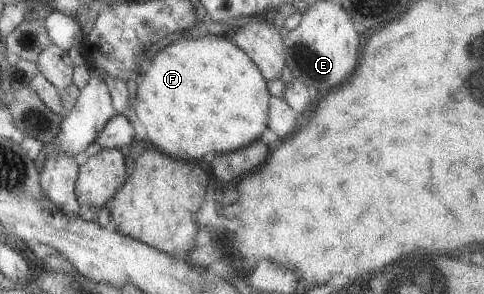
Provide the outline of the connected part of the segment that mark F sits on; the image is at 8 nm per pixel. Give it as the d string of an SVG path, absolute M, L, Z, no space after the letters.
M208 34L207 36L203 36L203 38L181 38L179 42L173 42L173 44L165 46L163 50L159 50L153 56L151 61L147 63L147 70L139 76L134 110L135 118L141 121L141 124L143 124L147 131L147 146L152 146L174 158L185 154L189 158L197 158L199 160L199 158L203 158L215 146L217 146L217 155L219 155L234 152L235 150L239 150L239 148L245 148L251 142L258 140L268 128L269 100L271 100L271 95L268 92L267 81L265 81L257 66L251 61L251 58L241 48L238 48L231 42L226 35L216 36Z

